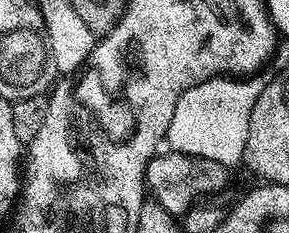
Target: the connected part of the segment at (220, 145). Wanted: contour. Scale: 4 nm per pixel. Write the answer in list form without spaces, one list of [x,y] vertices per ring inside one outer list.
[[[221,76],[182,92],[166,135],[167,149],[186,156],[214,160],[229,168],[235,168],[236,165],[239,167],[244,160],[246,136],[250,132],[250,112],[254,112],[254,104],[258,96],[262,96],[265,85],[265,79],[260,79],[260,76]]]

